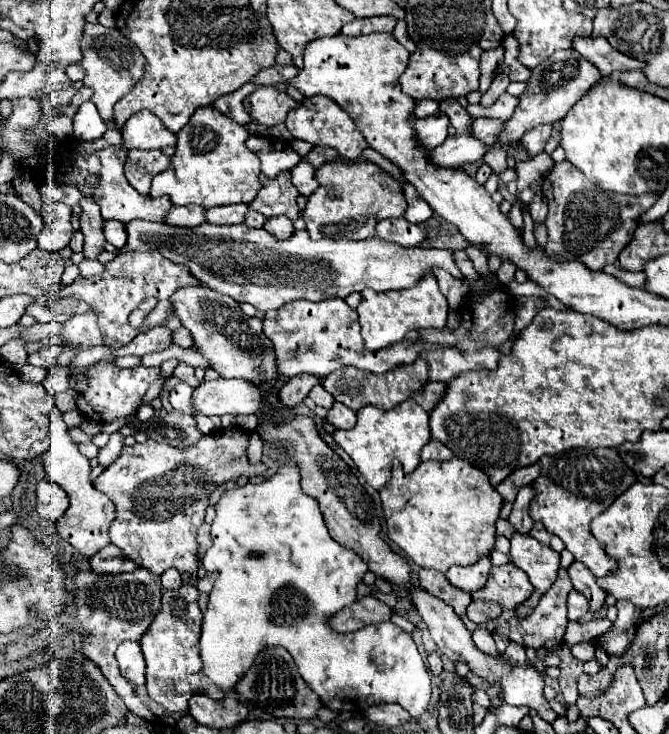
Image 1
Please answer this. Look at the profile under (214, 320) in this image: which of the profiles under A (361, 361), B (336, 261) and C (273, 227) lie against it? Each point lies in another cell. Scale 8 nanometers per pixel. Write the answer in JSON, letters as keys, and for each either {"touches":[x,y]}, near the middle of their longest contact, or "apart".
{"A":{"touches":[273,348]},"B":{"touches":[219,292]},"C":"apart"}

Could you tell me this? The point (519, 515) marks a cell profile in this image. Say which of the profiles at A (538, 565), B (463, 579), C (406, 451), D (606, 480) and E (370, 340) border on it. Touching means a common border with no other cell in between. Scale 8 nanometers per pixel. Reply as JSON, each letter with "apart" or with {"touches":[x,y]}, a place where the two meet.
{"A":{"touches":[522,533]},"B":"apart","C":"apart","D":{"touches":[530,503]},"E":"apart"}

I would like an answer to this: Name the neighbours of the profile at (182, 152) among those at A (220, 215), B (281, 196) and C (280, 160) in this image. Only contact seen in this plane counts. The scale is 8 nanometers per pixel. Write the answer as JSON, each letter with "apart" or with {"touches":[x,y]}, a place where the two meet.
{"A":{"touches":[228,204]},"B":{"touches":[260,189]},"C":{"touches":[254,152]}}

